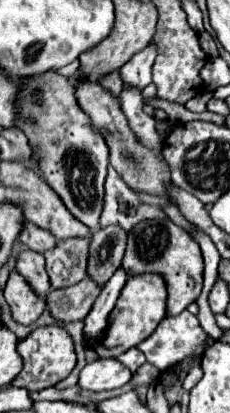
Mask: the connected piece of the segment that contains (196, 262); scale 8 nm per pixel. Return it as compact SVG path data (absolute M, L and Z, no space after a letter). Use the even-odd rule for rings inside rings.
M168 218L144 220L128 232L128 248L126 248L122 266L130 276L150 272L150 274L160 274L164 278L166 290L168 290L166 316L178 316L202 294L204 258L202 258L200 246L190 238L186 230L176 226Z

